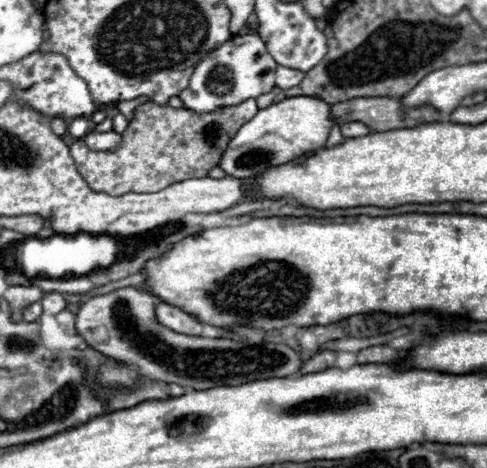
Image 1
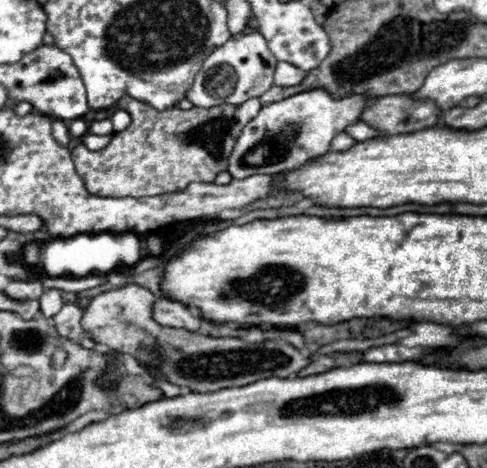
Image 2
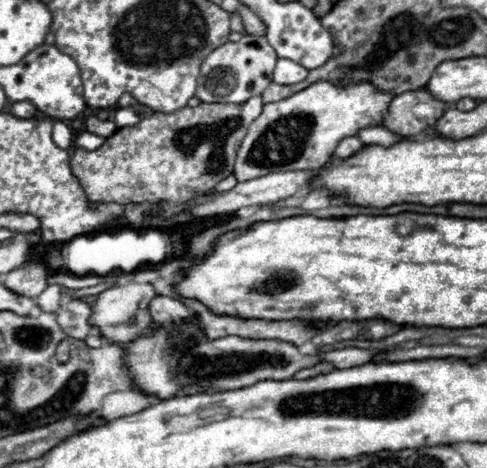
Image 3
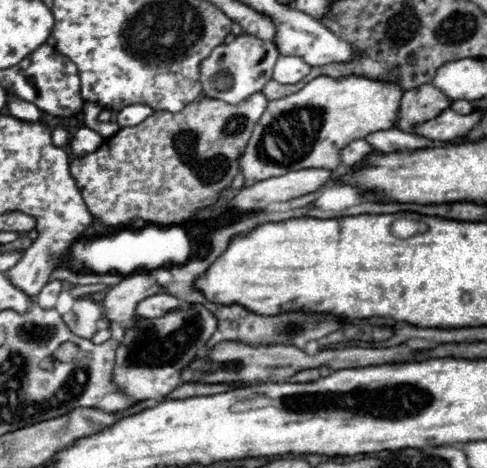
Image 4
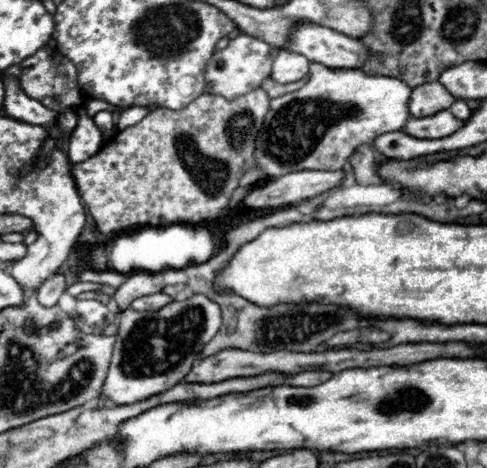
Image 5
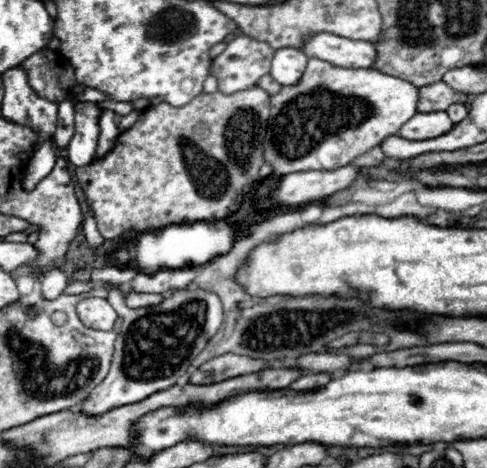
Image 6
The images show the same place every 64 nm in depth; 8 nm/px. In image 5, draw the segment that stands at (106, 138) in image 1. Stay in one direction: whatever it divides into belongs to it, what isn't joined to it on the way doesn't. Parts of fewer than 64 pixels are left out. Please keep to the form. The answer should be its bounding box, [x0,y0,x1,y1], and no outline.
[70,106,102,164]

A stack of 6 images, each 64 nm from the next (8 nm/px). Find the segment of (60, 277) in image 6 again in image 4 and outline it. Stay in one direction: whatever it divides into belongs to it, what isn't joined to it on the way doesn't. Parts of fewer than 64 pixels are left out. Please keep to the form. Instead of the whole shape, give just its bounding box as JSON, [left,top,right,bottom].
[36,280,62,308]

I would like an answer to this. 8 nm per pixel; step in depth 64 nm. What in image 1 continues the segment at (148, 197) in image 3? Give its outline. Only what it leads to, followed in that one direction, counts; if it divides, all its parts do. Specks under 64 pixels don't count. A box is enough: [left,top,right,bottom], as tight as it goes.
[70,98,258,196]

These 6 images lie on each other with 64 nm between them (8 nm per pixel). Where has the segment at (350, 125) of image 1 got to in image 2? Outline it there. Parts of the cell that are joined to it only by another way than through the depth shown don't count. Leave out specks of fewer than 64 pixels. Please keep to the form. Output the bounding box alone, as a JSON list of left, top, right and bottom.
[346,122,384,142]

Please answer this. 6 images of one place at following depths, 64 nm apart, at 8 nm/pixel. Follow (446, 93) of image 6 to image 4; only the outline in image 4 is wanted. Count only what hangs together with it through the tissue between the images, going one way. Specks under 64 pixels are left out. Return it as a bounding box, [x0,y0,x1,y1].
[398,84,452,132]

